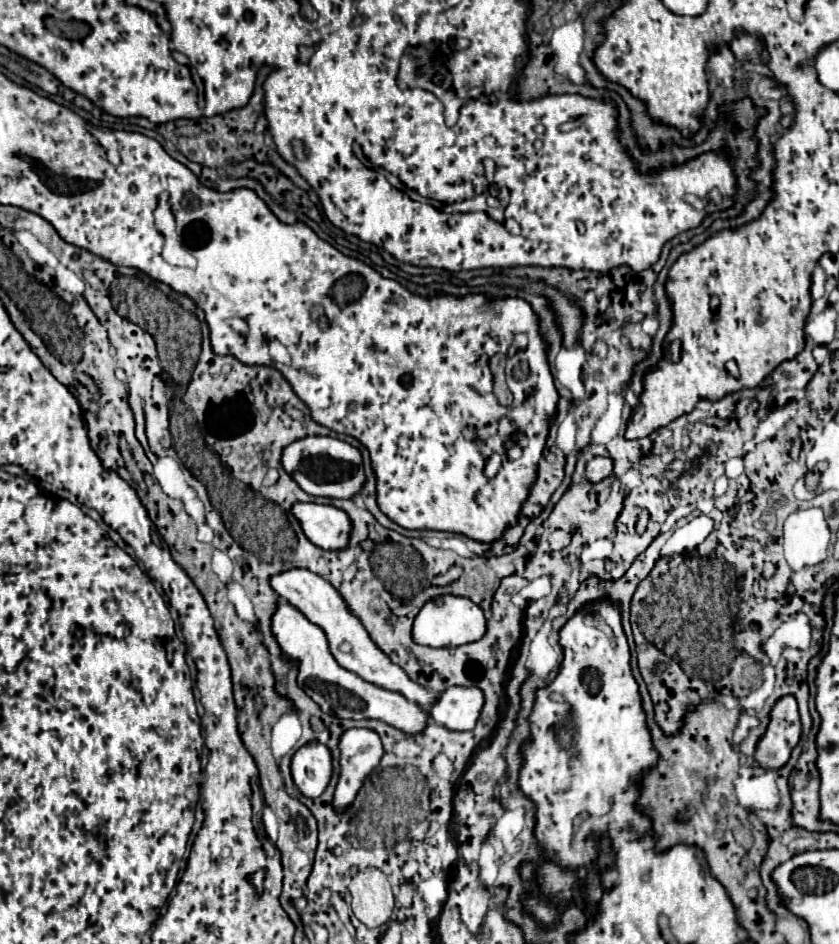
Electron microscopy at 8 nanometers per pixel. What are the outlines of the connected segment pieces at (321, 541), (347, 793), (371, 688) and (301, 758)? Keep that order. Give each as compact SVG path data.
M296 503L290 513L300 521L304 535L322 549L344 549L348 545L350 519L332 505Z
M346 729L340 737L340 779L334 793L334 809L344 811L356 797L366 775L382 757L378 733L370 729Z
M284 599L278 601L276 611L272 613L272 635L280 645L282 657L298 665L298 677L296 677L298 687L314 703L318 703L318 707L324 713L330 713L342 719L380 719L406 733L420 733L426 727L428 715L420 705L408 701L400 693L380 689L378 685L372 685L362 677L358 677L356 673L340 667L328 649L324 631L312 621L308 621L294 605L290 605Z
M318 741L306 743L294 753L290 771L304 797L320 797L332 775L332 755L328 747Z

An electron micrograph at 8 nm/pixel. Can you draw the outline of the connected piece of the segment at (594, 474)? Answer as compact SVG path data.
M592 457L586 463L586 479L592 483L602 481L604 477L608 477L612 473L612 465L614 465L614 461L610 457Z

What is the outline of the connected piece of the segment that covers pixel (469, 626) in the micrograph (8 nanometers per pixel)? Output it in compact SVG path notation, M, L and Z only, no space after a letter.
M440 595L428 599L412 625L412 639L418 645L426 647L458 647L470 641L478 641L486 631L486 617L484 611L466 597L456 595Z

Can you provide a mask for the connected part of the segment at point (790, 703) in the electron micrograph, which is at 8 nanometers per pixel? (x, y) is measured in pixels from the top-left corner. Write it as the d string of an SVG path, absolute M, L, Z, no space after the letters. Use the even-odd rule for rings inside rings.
M786 695L776 701L776 705L770 711L770 723L766 727L766 733L760 737L756 745L756 761L764 769L778 769L782 767L790 751L800 739L800 717L798 717L798 705L792 695Z

